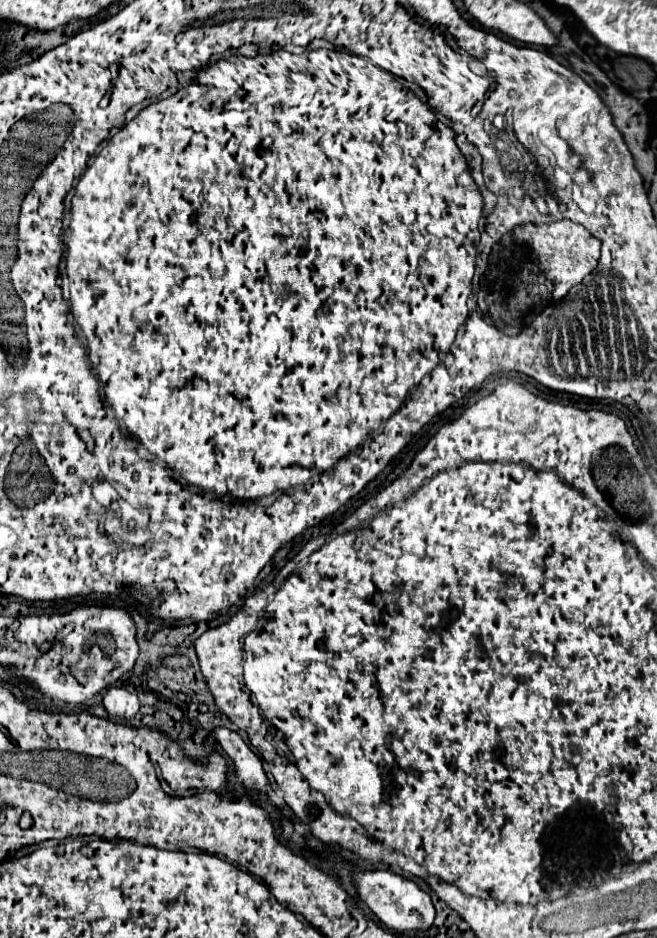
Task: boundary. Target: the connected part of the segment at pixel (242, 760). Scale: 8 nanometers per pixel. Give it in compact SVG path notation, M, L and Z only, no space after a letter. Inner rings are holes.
M217 728L213 732L213 738L229 754L229 760L233 762L237 776L245 782L245 786L255 788L259 794L267 794L269 784L261 768L261 760L251 752L251 748L241 740L241 736L229 728Z

